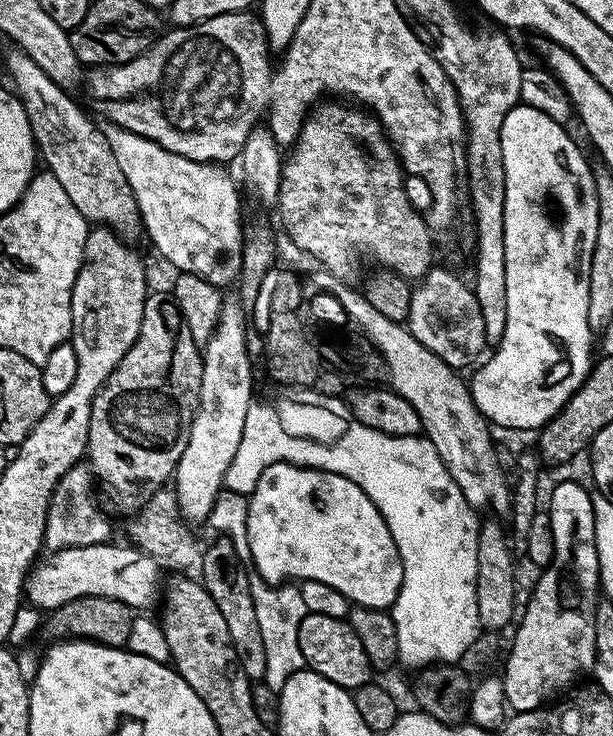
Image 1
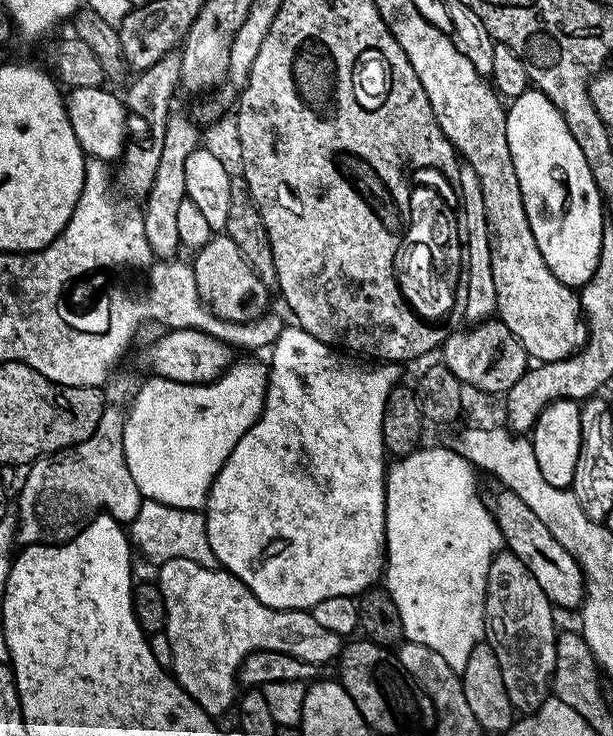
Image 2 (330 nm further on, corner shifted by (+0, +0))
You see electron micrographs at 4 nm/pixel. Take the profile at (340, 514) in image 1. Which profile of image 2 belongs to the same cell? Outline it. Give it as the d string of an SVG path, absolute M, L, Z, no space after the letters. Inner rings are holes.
M285 326L282 334L277 338L276 343L272 345L270 355L272 355L272 360L270 359L270 363L268 364L268 389L266 390L266 398L264 399L264 409L260 417L254 422L254 426L250 426L250 430L246 430L246 434L242 434L238 446L234 446L230 458L226 458L222 470L218 470L218 474L214 478L212 488L208 492L208 502L206 505L206 534L209 536L210 547L214 552L214 558L217 559L219 567L223 571L229 572L230 575L238 577L252 591L254 598L258 598L258 602L262 602L271 608L310 610L315 604L322 602L322 598L338 598L339 596L359 597L361 594L369 591L381 579L386 563L386 553L384 551L384 523L386 522L386 510L384 509L386 463L384 464L384 460L386 461L386 453L384 451L384 443L382 442L382 414L386 410L386 398L390 394L390 390L401 383L401 365L396 362L361 362L351 355L341 354L337 349L330 348L327 344L318 342L318 338L314 338L314 334L310 334L305 328L299 326Z

